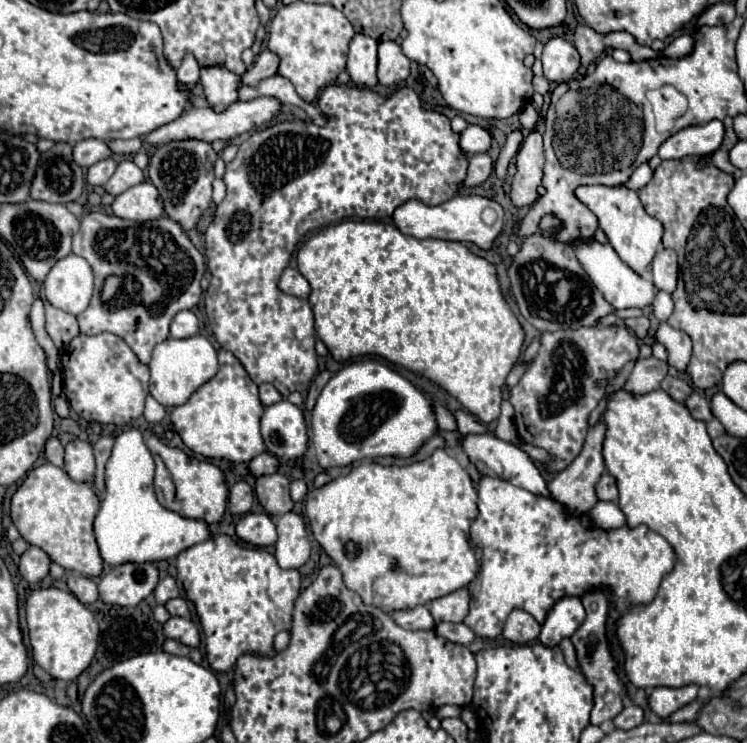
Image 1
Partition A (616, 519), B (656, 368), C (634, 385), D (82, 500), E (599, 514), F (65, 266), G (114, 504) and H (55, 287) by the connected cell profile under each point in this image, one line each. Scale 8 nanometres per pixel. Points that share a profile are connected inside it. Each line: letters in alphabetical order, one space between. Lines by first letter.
A E
B C
D
F H
G

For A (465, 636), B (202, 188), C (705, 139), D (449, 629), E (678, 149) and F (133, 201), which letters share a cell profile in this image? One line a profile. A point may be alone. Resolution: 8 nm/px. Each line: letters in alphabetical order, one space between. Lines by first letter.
A D
B
C E
F

